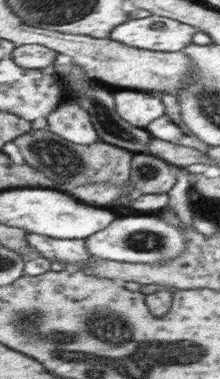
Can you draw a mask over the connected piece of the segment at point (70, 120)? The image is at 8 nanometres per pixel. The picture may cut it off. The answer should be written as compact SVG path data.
M64 100L46 117L47 130L72 144L88 145L99 140L88 112L74 102Z

